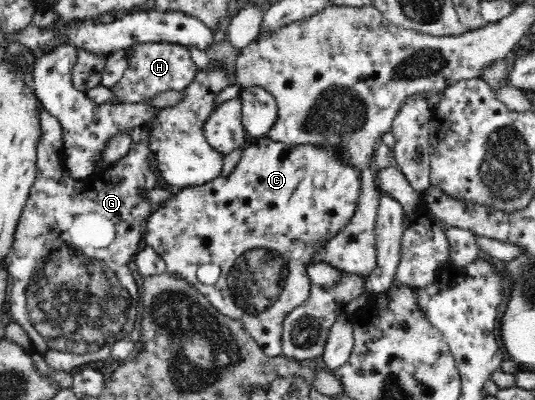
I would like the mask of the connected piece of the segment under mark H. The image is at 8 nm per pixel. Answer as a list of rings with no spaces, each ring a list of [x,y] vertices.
[[[138,43],[132,45],[134,57],[130,59],[128,69],[122,79],[110,87],[117,101],[124,103],[145,103],[152,96],[163,91],[176,89],[182,91],[193,79],[198,69],[192,61],[187,46],[174,43]]]

